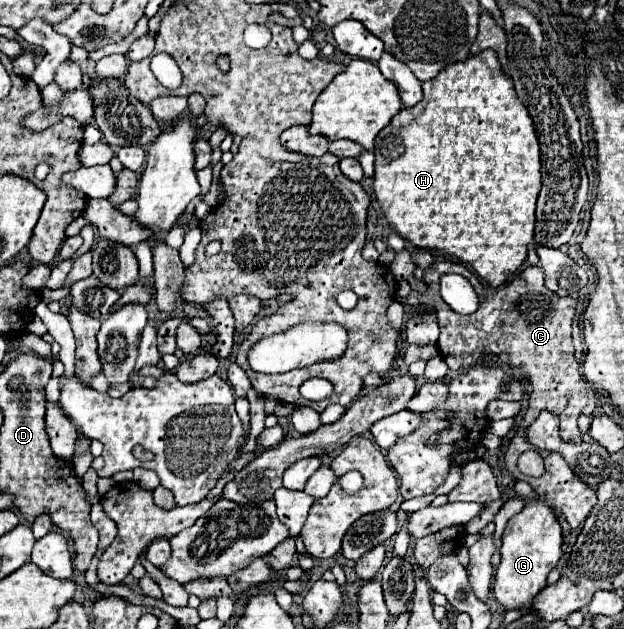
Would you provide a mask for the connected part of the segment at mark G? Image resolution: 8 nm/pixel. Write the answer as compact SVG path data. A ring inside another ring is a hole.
M539 500L527 502L525 508L507 522L501 538L501 564L493 584L493 594L505 610L531 608L535 596L547 586L547 574L561 558L561 544L563 538L557 516L547 504Z

